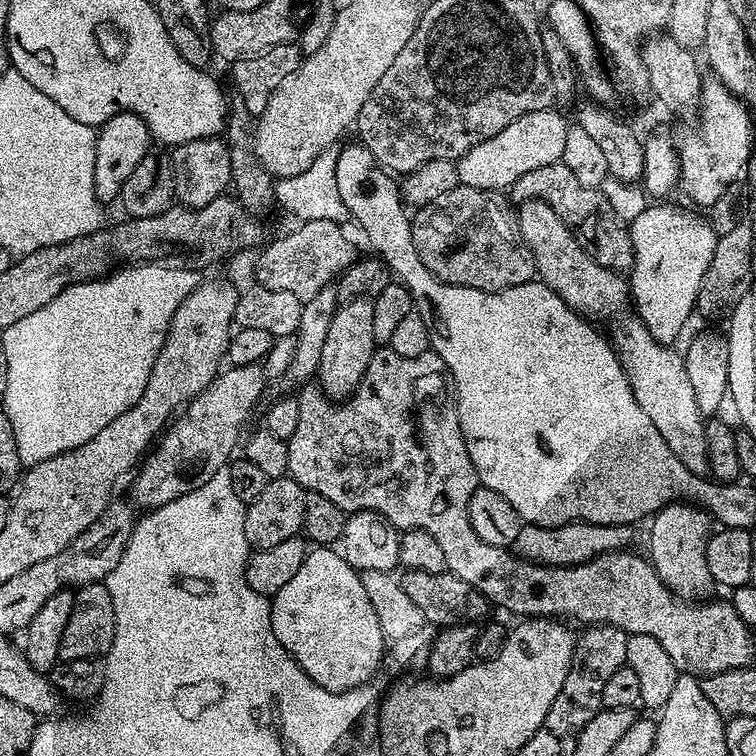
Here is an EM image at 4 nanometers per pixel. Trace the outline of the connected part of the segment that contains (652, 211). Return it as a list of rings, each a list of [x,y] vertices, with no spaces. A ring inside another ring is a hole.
[[[668,202],[652,203],[642,210],[642,223],[636,226],[641,228],[631,229],[634,262],[630,273],[630,300],[650,334],[671,345],[696,312],[698,286],[702,286],[710,258],[714,258],[718,237],[701,213],[699,216],[676,204],[664,204]]]

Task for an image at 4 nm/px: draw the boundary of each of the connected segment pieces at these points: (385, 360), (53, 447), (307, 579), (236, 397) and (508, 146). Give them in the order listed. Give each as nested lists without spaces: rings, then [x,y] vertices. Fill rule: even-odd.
[[[384,346],[372,353],[370,366],[366,366],[366,374],[362,382],[353,390],[351,396],[333,403],[329,397],[325,396],[323,391],[315,383],[309,382],[299,389],[296,396],[298,402],[298,427],[294,434],[288,439],[288,475],[293,480],[297,480],[305,492],[322,494],[322,498],[330,498],[334,506],[341,508],[345,514],[370,510],[382,514],[396,529],[407,530],[426,530],[434,542],[438,542],[438,547],[442,549],[442,555],[446,557],[446,566],[448,571],[452,572],[462,582],[471,586],[473,592],[487,598],[489,605],[505,608],[508,612],[513,612],[516,618],[559,618],[564,622],[573,622],[577,620],[580,626],[595,626],[598,624],[612,624],[615,628],[621,628],[623,632],[629,634],[650,634],[650,638],[656,639],[664,647],[666,654],[674,661],[674,666],[682,674],[703,678],[710,674],[718,674],[722,670],[734,670],[735,668],[747,668],[753,663],[752,660],[752,636],[749,625],[738,618],[738,610],[727,599],[712,600],[707,602],[693,602],[691,600],[681,600],[658,578],[654,570],[651,559],[643,555],[635,556],[632,550],[621,550],[619,552],[604,552],[600,556],[595,556],[590,562],[581,564],[572,564],[568,568],[551,568],[548,564],[534,564],[530,560],[521,560],[519,556],[513,554],[509,549],[490,546],[474,534],[474,526],[470,526],[468,517],[468,507],[470,506],[470,494],[478,486],[474,462],[470,462],[470,454],[466,450],[466,442],[462,438],[462,430],[458,422],[458,410],[456,409],[456,398],[453,389],[450,387],[450,377],[448,367],[442,362],[438,353],[429,350],[426,354],[418,354],[418,358],[402,358],[402,354],[394,354],[394,350]]]
[[[164,262],[130,264],[103,278],[83,280],[81,284],[70,285],[66,290],[62,290],[62,294],[46,302],[46,306],[34,310],[34,314],[14,322],[14,326],[3,329],[2,347],[6,350],[6,362],[10,374],[6,378],[6,398],[2,402],[2,411],[10,418],[10,426],[14,426],[14,442],[18,442],[18,458],[21,465],[31,466],[38,462],[46,462],[58,454],[82,446],[82,442],[90,442],[90,438],[94,438],[94,434],[98,434],[102,426],[110,426],[110,422],[114,422],[118,414],[130,410],[130,406],[134,406],[134,402],[142,398],[142,390],[146,390],[146,382],[150,382],[150,372],[162,350],[164,339],[170,330],[170,322],[178,306],[182,306],[182,302],[201,282],[201,273],[188,266],[169,266]]]
[[[313,547],[305,555],[302,566],[298,566],[298,574],[294,574],[271,601],[272,625],[278,642],[282,642],[284,649],[296,659],[302,670],[306,670],[306,674],[310,674],[310,678],[314,678],[314,682],[318,682],[318,686],[331,692],[349,692],[369,683],[380,664],[382,668],[385,663],[386,638],[382,626],[378,626],[378,614],[374,614],[374,606],[370,606],[360,573],[344,561],[335,547]]]
[[[260,364],[250,366],[225,367],[217,372],[216,377],[206,386],[206,390],[199,392],[195,398],[167,425],[166,431],[159,437],[158,443],[147,453],[146,459],[139,465],[138,471],[131,477],[132,504],[139,510],[151,510],[166,506],[166,502],[174,502],[179,496],[184,496],[190,490],[198,490],[218,470],[222,470],[233,459],[238,445],[242,440],[240,427],[248,420],[256,399],[264,392],[266,377]]]
[[[547,108],[534,110],[530,114],[522,114],[506,130],[498,130],[494,138],[486,138],[486,142],[478,142],[466,155],[455,161],[460,184],[475,188],[508,190],[522,174],[530,174],[530,170],[538,170],[542,166],[559,164],[562,150],[566,147],[566,134],[570,127],[564,121],[565,113]]]

